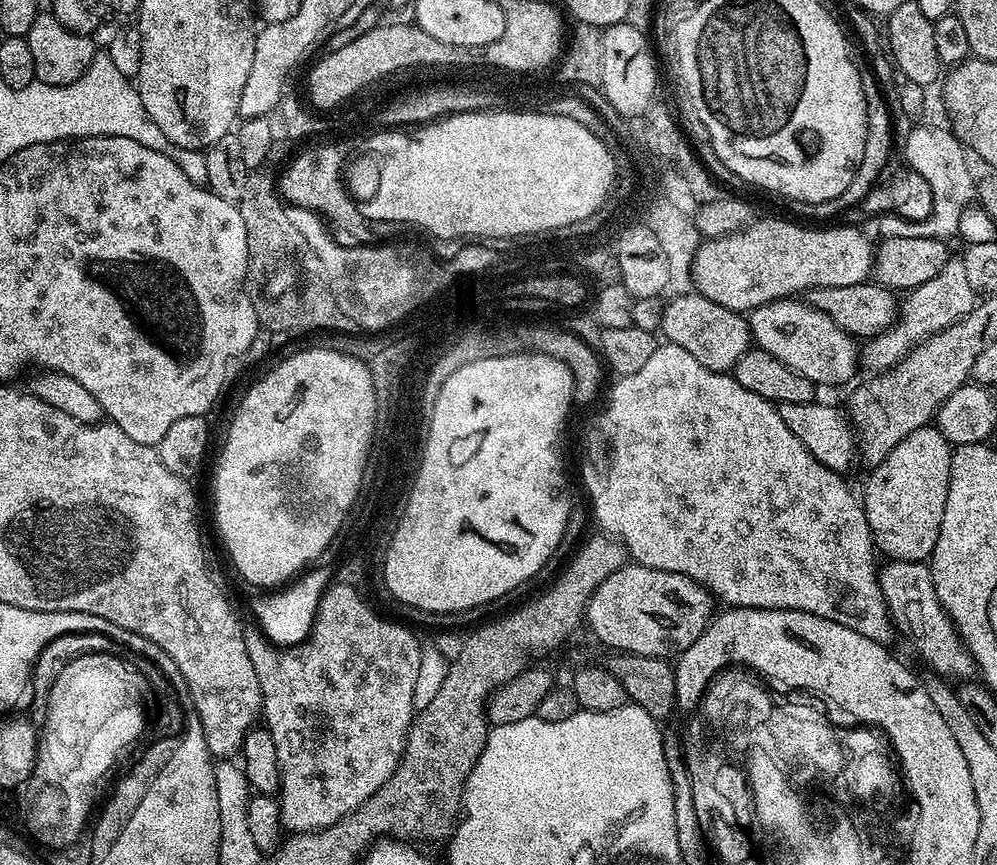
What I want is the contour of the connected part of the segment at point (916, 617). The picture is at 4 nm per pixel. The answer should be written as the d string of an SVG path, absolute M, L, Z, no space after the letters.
M918 560L887 561L888 565L879 569L882 598L888 607L888 614L897 633L900 632L912 643L912 648L933 668L935 675L949 681L964 682L977 675L976 660L964 645L964 639L956 631L956 625L948 616L948 611L938 602L934 590L932 569Z

